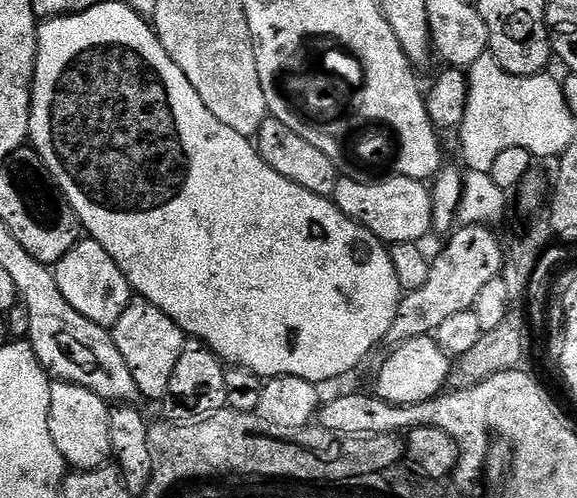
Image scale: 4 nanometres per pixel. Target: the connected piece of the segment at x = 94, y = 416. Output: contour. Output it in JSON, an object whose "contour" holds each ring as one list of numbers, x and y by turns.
{"contour":[[54,381,51,385,51,412,49,427,51,440,63,456,63,460,74,471,98,470,113,458,111,444,110,403,103,401,95,392,70,382]]}

